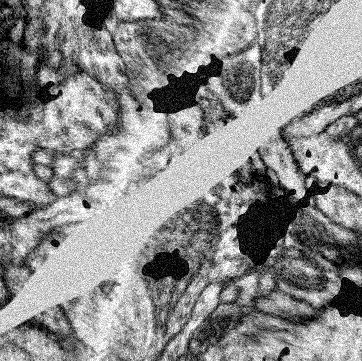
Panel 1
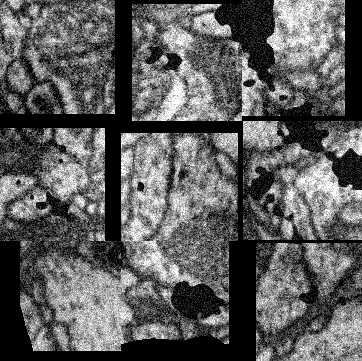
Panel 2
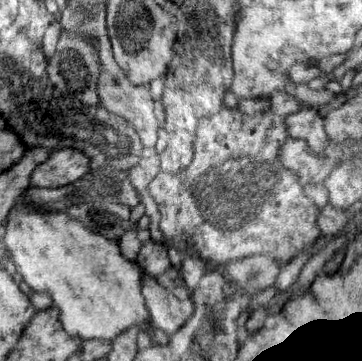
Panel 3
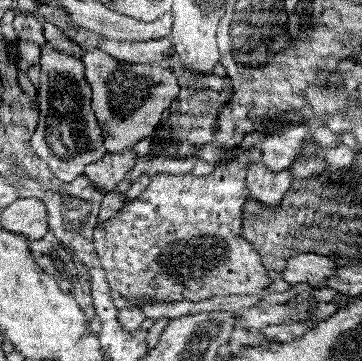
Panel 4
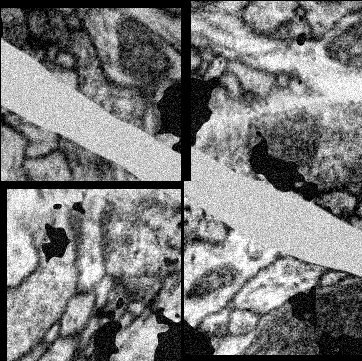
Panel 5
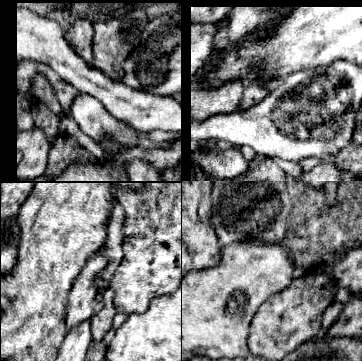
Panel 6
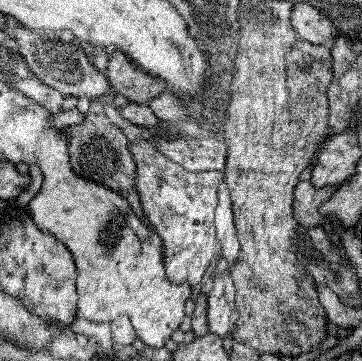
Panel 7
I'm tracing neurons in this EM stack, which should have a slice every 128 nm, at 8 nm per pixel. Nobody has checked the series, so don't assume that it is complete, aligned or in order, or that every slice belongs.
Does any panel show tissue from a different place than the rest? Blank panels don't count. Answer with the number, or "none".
none

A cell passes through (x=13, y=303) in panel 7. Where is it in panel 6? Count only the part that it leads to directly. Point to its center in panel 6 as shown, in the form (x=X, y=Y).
(x=358, y=319)

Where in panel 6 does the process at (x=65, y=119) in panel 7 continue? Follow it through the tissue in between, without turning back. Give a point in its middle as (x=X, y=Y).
(x=324, y=178)

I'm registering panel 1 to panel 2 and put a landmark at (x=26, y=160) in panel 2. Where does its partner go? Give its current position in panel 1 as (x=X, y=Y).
(x=339, y=152)

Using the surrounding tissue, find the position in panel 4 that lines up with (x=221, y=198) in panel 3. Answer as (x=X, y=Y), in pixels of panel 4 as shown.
(x=188, y=263)

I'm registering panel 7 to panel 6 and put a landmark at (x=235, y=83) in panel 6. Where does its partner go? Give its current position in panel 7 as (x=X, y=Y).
(x=120, y=37)

